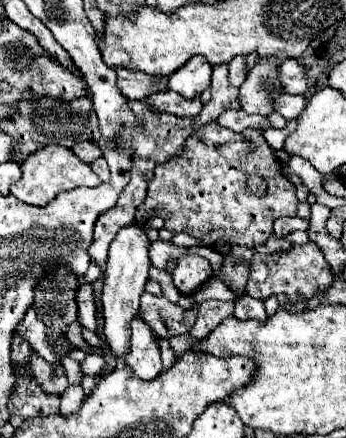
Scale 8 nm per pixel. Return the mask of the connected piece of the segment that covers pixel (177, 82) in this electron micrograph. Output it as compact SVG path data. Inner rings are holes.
M195 56L169 76L169 90L183 94L183 98L193 98L211 84L211 70L203 56Z

